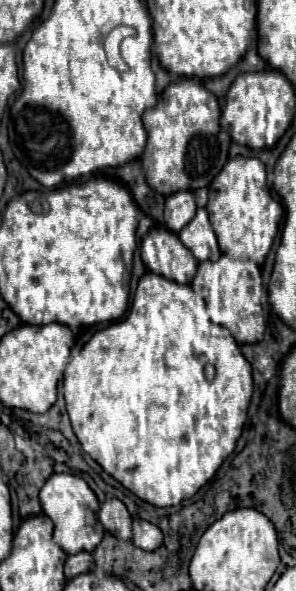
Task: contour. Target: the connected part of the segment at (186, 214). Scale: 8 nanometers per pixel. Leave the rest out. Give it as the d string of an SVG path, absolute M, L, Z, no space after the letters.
M179 191L165 201L165 225L169 231L179 233L193 217L197 205L191 191Z

